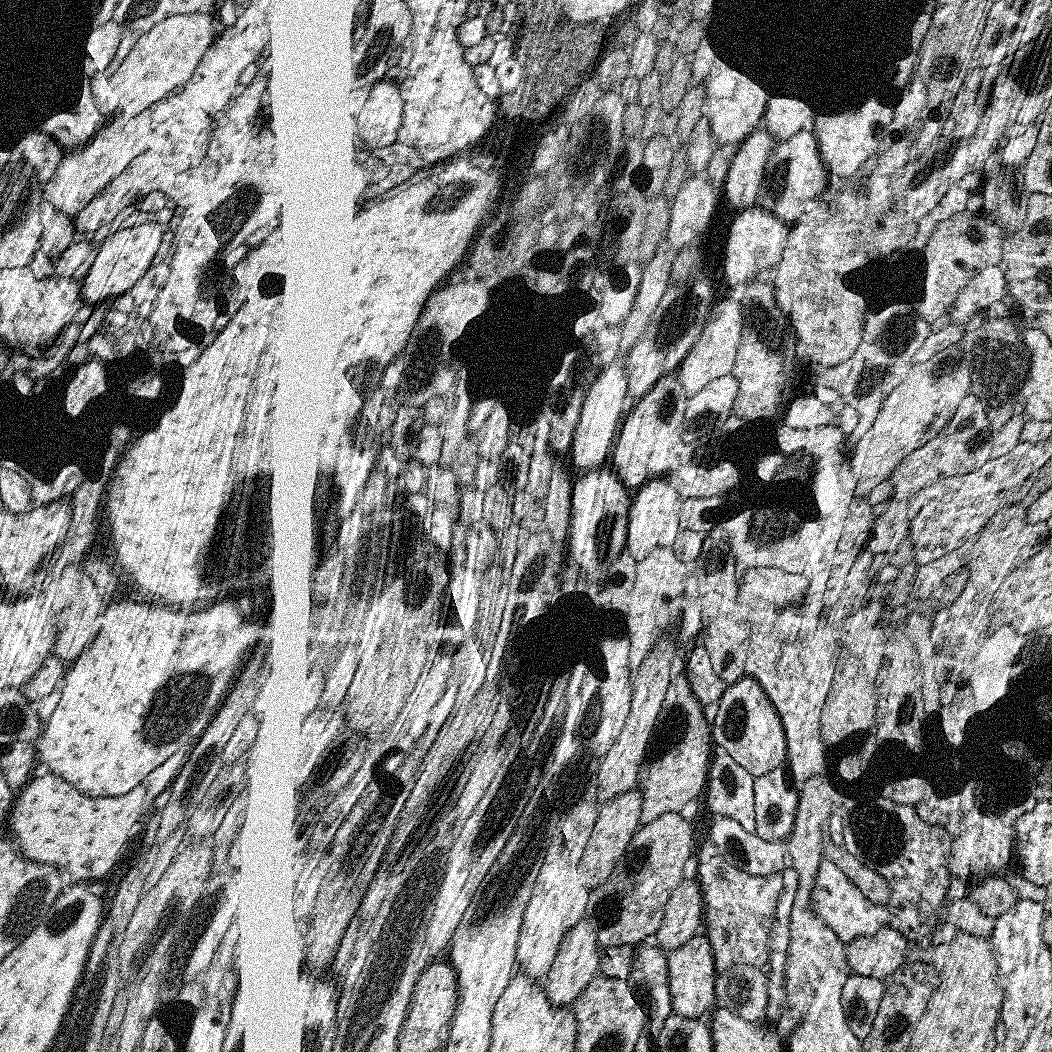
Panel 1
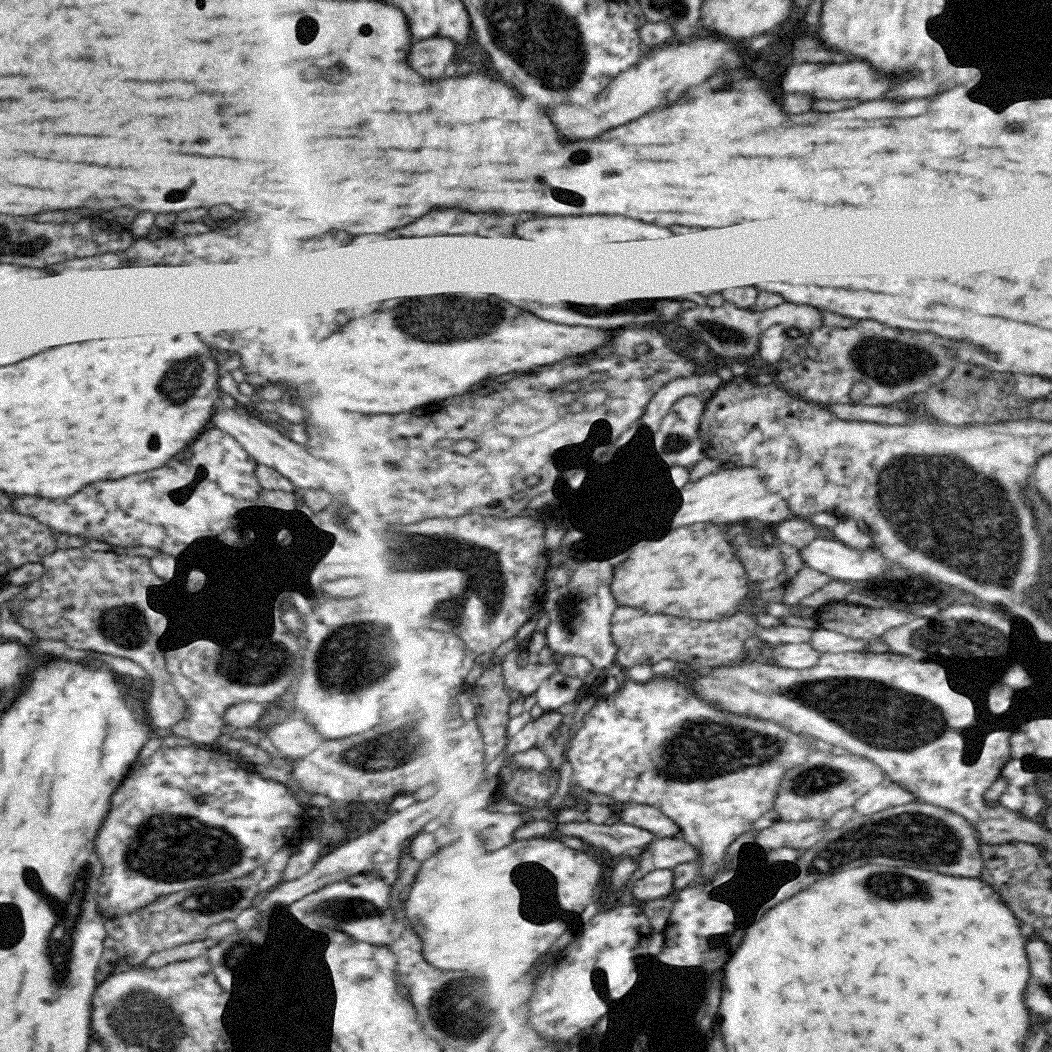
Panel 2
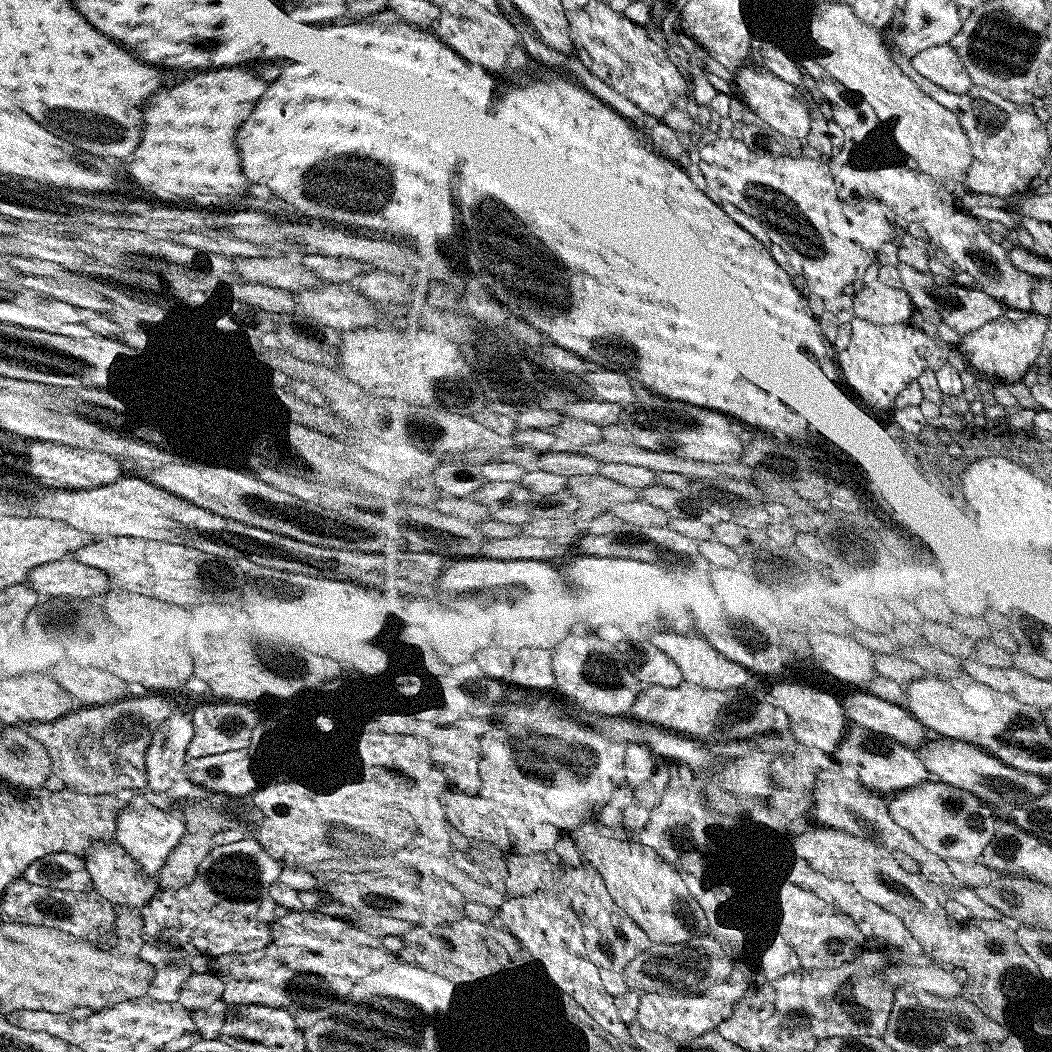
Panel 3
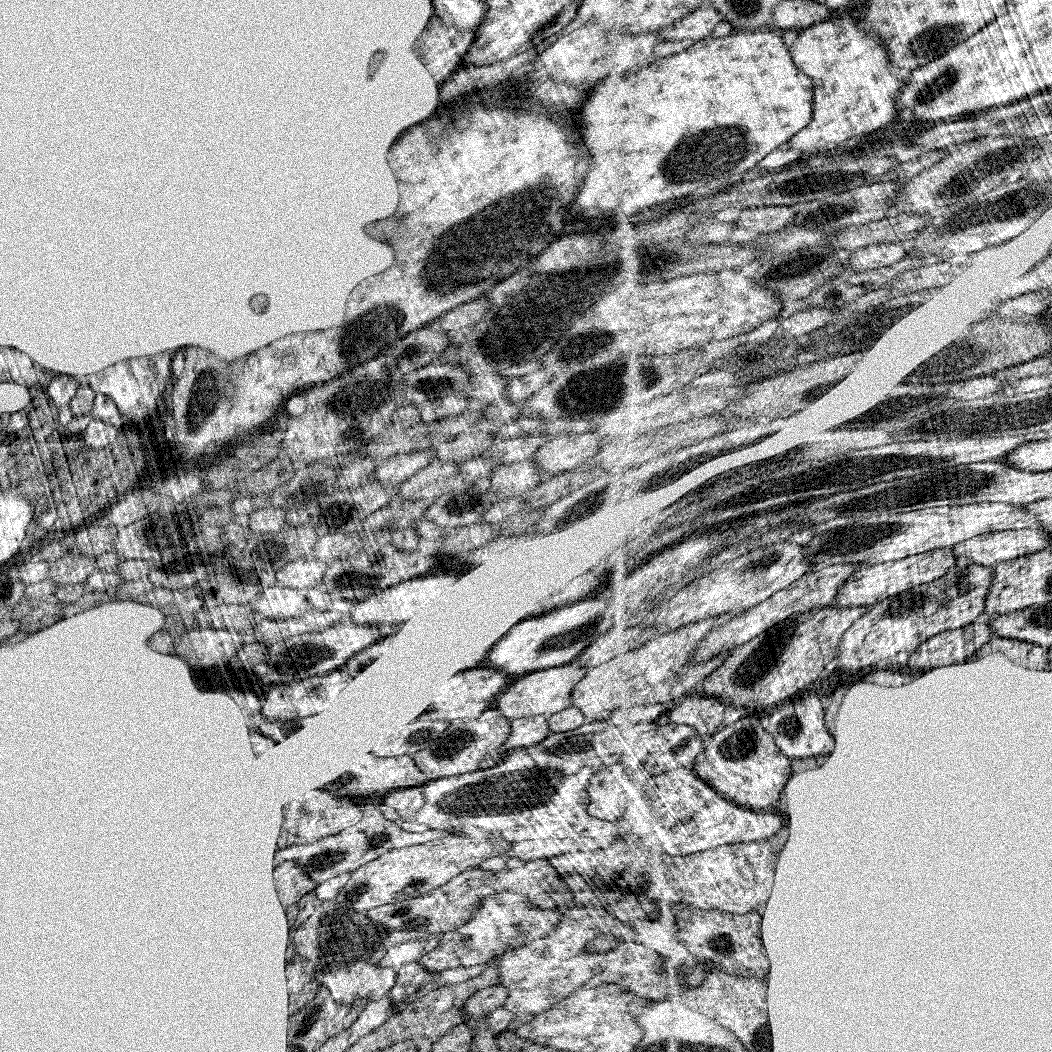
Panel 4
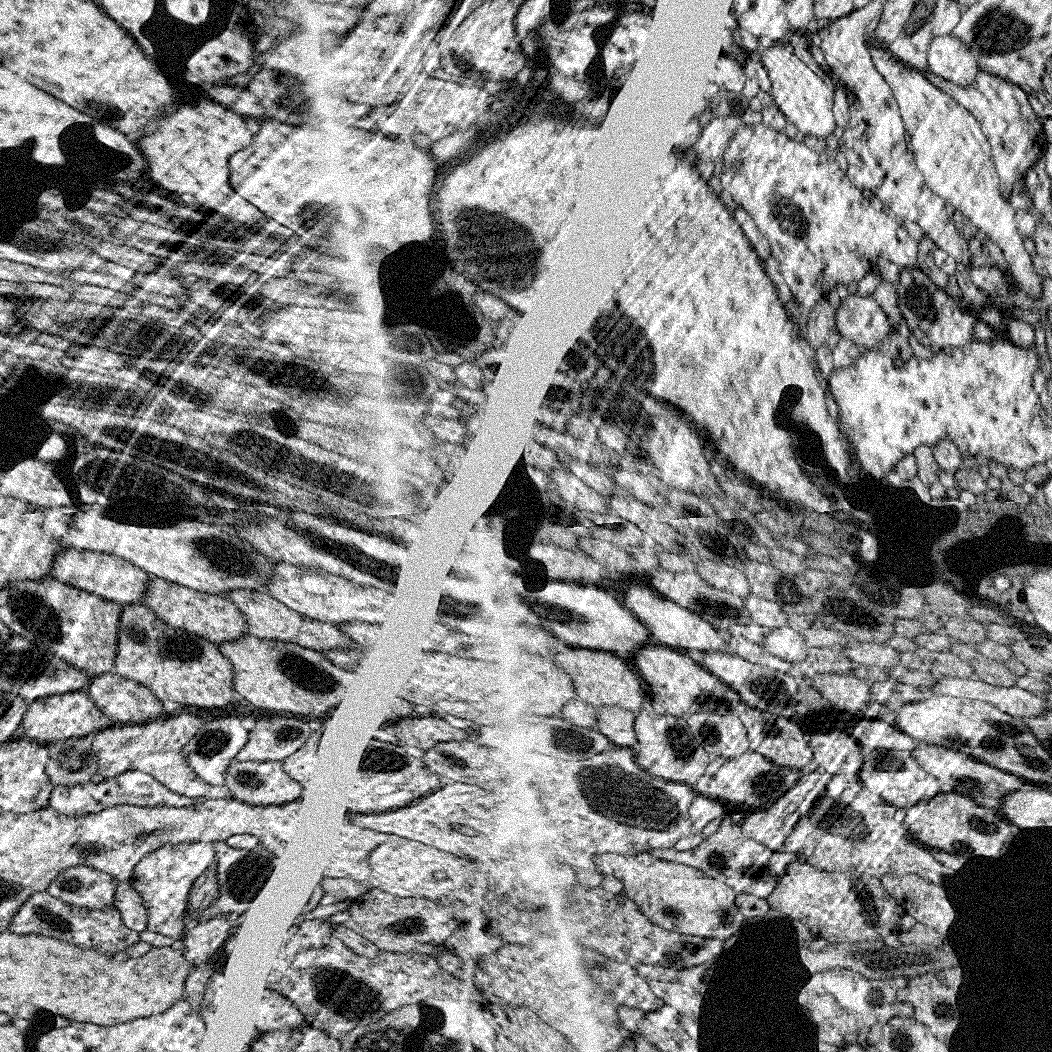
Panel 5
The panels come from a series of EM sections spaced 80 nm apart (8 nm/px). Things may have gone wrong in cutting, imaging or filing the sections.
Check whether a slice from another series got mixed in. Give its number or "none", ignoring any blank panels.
2

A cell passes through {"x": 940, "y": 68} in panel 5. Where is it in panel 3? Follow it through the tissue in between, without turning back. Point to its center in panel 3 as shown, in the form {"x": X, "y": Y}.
{"x": 942, "y": 65}

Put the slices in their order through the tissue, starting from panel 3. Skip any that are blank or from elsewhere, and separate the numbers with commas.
3, 1, 4, 5

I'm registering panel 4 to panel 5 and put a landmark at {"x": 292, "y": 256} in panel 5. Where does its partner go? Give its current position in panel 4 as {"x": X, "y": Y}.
{"x": 747, "y": 201}

